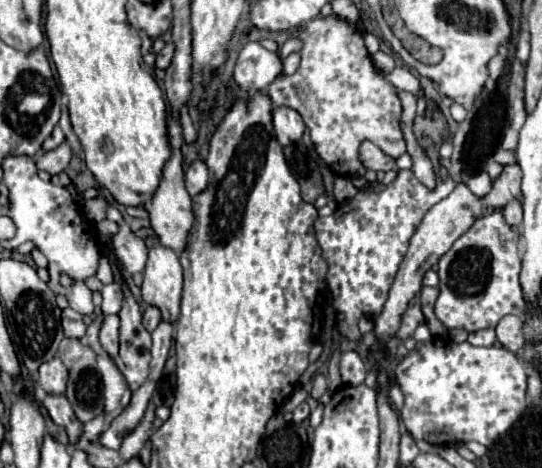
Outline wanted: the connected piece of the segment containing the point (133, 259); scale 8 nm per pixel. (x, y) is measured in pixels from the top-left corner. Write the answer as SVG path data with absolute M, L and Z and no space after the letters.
M116 206L108 208L108 216L106 218L118 224L118 232L114 236L114 248L116 248L118 258L122 260L126 272L130 272L130 274L142 272L144 264L146 264L146 254L148 254L148 248L146 248L144 240L140 240L128 228L128 224L124 222L124 218L122 218L122 214L120 214L120 210Z

